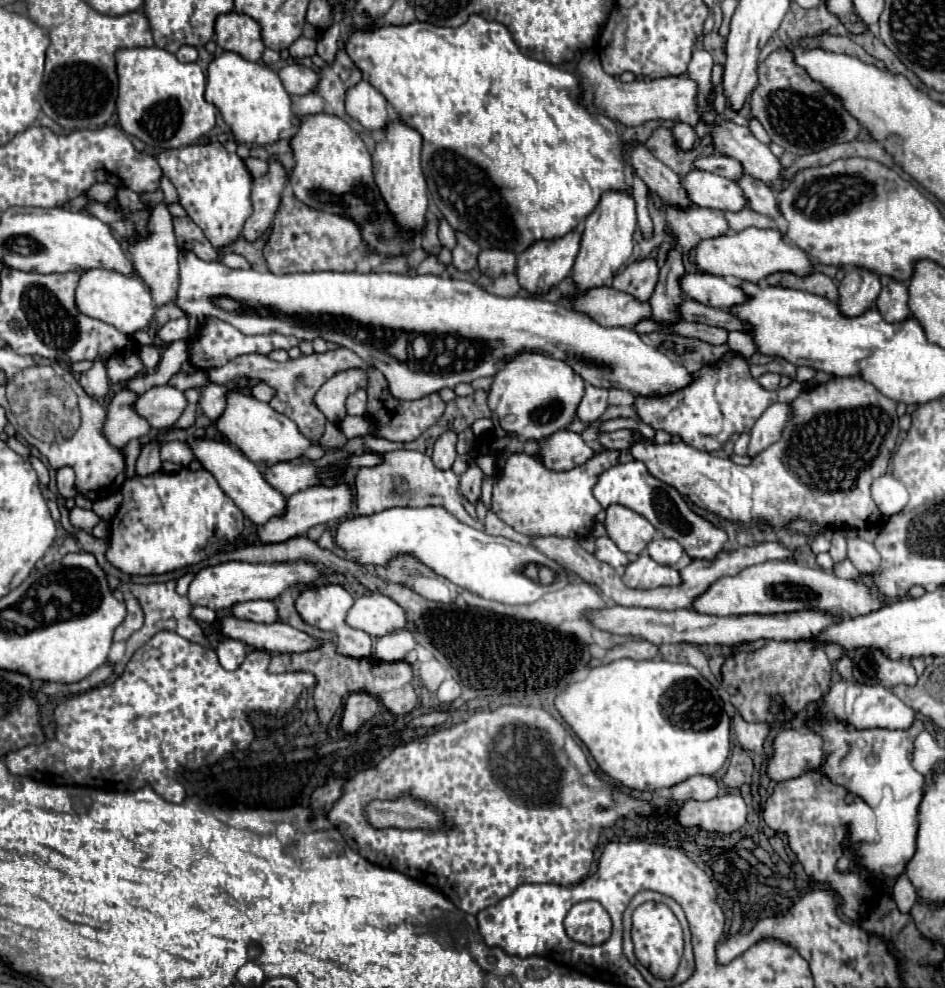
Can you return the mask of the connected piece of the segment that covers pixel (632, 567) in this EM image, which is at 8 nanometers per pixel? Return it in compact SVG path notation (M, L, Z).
M641 554L627 564L623 574L629 588L659 588L659 586L679 586L681 574L677 568L657 564L651 556Z

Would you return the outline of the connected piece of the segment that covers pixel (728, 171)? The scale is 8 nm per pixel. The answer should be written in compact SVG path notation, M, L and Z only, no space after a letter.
M701 154L693 162L693 166L699 170L707 170L707 172L725 176L729 180L737 180L743 174L743 168L741 168L741 164L737 164L737 160L727 158L727 156L717 156L717 154L709 154L709 156Z

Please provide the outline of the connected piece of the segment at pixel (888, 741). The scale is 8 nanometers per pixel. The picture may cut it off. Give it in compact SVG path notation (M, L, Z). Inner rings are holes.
M811 716L807 722L807 728L823 738L823 772L833 784L845 786L849 792L861 796L869 806L877 806L887 794L892 792L895 800L907 798L909 794L921 790L925 776L919 774L911 766L911 752L913 752L913 740L917 732L923 730L923 722L917 720L913 724L913 730L885 730L885 728L869 728L869 730L857 730L847 726L845 722L837 718L817 718Z

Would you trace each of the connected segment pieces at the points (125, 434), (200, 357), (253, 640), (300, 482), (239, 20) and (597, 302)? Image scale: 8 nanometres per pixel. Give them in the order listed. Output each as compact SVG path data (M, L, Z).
M121 390L109 402L107 418L103 422L103 436L115 448L123 448L127 442L145 436L151 428L147 420L143 420L141 416L137 416L137 412L133 412L131 404L135 398L137 394Z
M209 318L199 334L189 342L189 352L191 352L191 364L197 368L197 370L209 370L209 368L217 368L217 366L223 366L227 364L229 360L233 360L235 356L241 356L241 354L269 354L271 350L277 350L277 348L283 348L283 350L289 350L293 346L297 346L299 340L293 340L293 336L281 336L281 334L269 334L269 336L245 336L241 334L237 328L233 328L231 324L227 322L221 322L217 318Z
M225 616L219 620L219 630L227 638L245 642L251 648L267 650L271 654L305 652L305 650L317 646L317 640L313 640L305 632L299 632L295 628L289 628L287 624L281 624L281 622L257 624L257 622L239 620L235 616Z
M289 462L263 466L263 478L283 496L291 496L303 488L319 484L319 476L315 474L315 466L305 466L305 464L295 466Z
M219 14L215 20L215 36L221 50L237 52L245 60L259 60L265 50L261 26L247 14Z
M609 286L591 288L577 298L571 300L577 312L585 312L591 320L597 320L601 326L635 326L641 318L651 314L649 304L641 304L633 300L633 296L625 292L617 292Z

